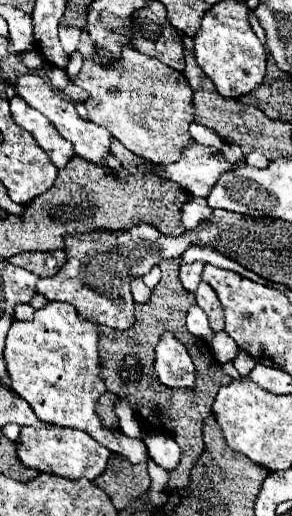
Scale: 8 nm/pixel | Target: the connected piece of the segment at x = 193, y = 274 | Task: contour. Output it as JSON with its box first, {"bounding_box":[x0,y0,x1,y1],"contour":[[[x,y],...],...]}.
{"bounding_box":[180,262,204,292],"contour":[[[192,262],[192,264],[182,264],[180,266],[180,280],[182,286],[188,292],[194,292],[198,288],[198,284],[202,282],[202,270],[204,270],[204,262]]]}

